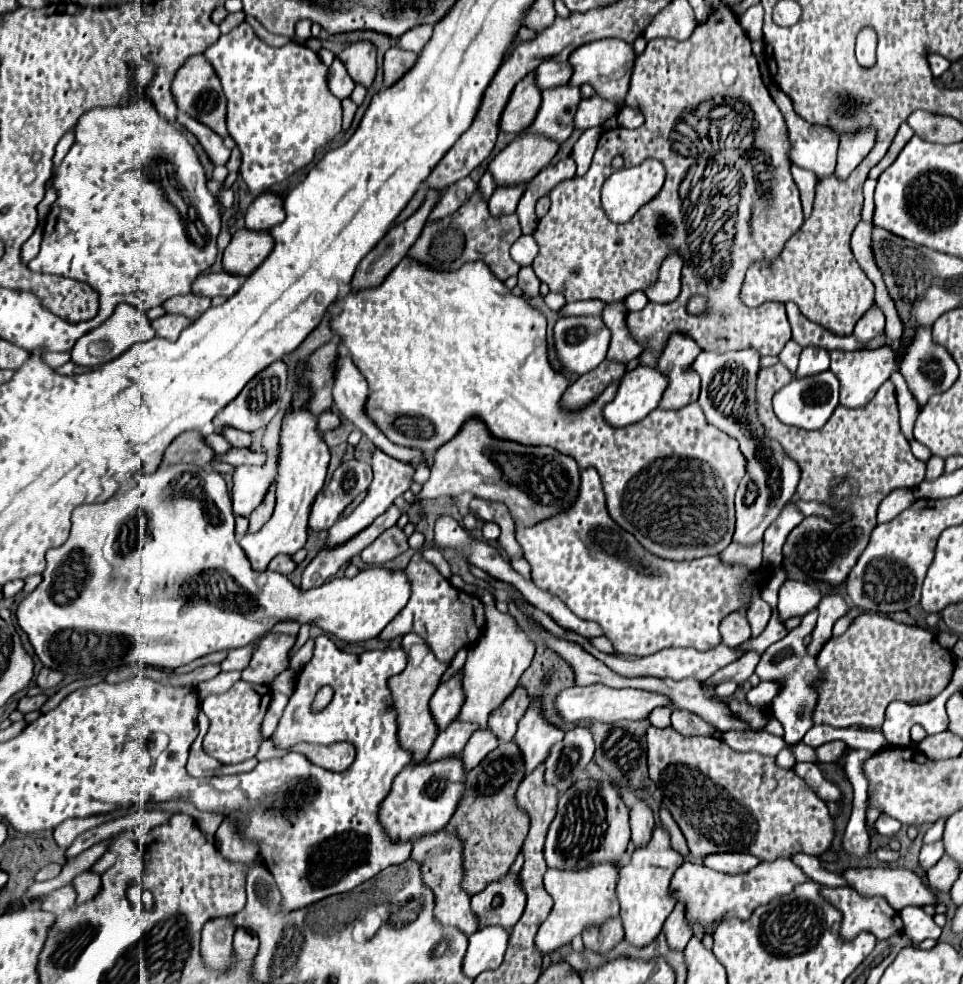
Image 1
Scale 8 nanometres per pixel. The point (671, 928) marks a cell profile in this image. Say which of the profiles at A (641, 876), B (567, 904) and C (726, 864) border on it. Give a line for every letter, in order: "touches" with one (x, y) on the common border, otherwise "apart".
A: touches (667, 917)
B: apart
C: apart

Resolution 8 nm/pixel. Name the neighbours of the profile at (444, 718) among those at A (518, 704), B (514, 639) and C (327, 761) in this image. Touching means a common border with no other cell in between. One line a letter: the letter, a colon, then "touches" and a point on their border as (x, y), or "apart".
A: apart
B: touches (463, 694)
C: apart

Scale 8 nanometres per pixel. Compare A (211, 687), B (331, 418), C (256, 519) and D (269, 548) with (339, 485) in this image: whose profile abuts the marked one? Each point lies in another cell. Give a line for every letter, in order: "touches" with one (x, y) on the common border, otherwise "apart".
A: apart
B: apart
C: apart
D: touches (312, 504)

